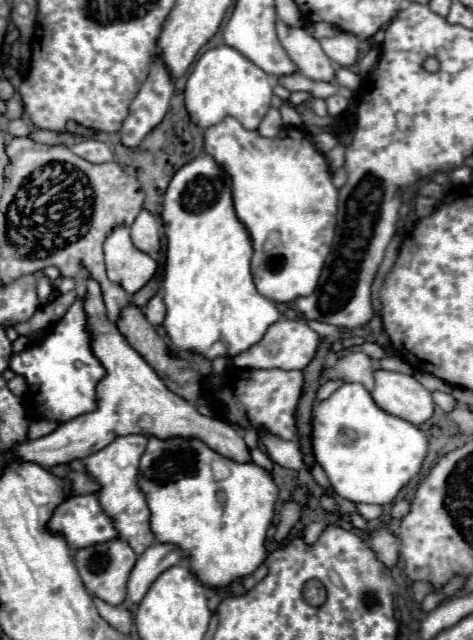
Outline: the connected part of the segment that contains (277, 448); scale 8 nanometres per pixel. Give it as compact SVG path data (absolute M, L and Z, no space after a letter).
M263 431L261 443L267 447L271 461L275 461L275 463L279 463L281 467L287 467L287 469L295 469L295 471L303 469L303 457L301 457L297 441L283 441L283 439Z

